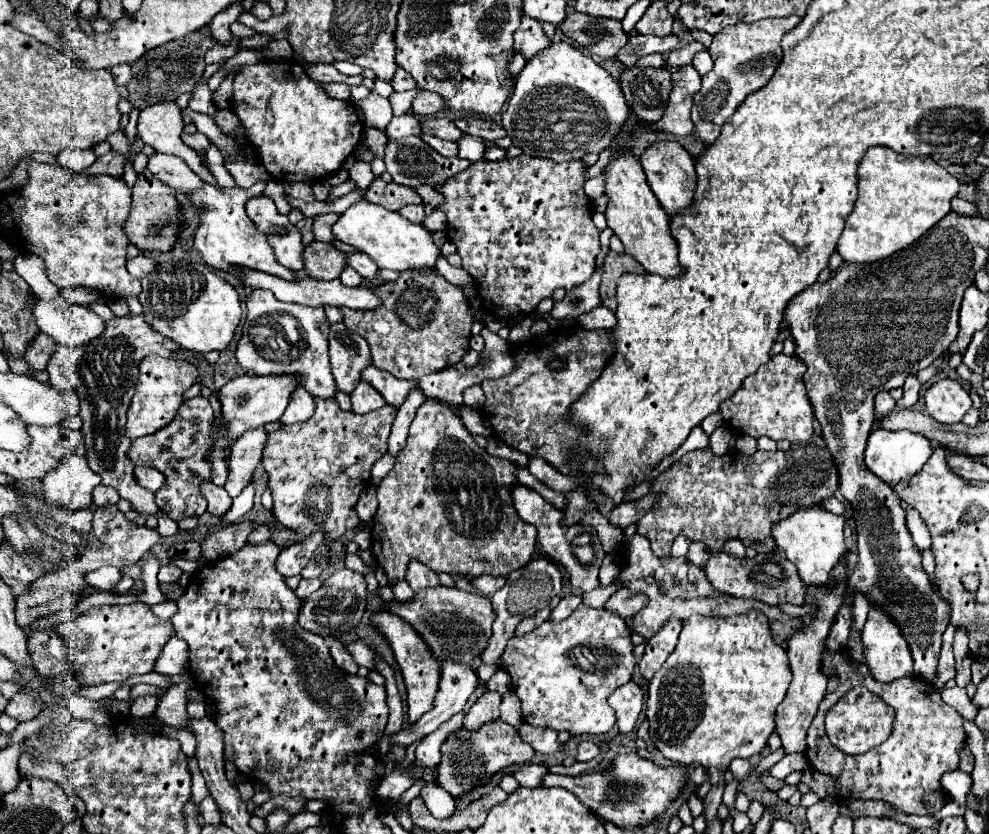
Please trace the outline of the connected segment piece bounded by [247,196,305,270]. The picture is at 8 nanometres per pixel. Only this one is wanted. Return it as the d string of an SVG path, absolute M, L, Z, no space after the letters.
M261 196L247 200L247 216L267 236L267 242L273 246L275 256L283 266L291 270L303 270L305 246L301 242L301 234L287 216L277 212L271 198Z

